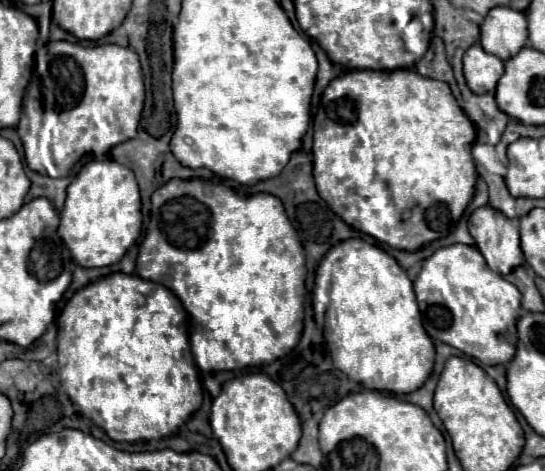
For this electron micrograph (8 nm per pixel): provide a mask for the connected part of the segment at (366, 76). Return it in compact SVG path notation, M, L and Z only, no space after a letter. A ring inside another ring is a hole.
M396 69L396 71L350 71L342 77L336 77L322 95L322 107L318 119L314 119L314 181L320 197L330 205L330 209L346 221L350 227L372 235L376 241L386 243L394 249L402 251L418 251L424 243L430 243L434 239L446 237L452 233L468 207L468 203L474 197L476 191L476 165L472 159L472 143L476 139L476 127L466 117L466 113L458 107L452 91L448 85L436 79L420 77L416 71L410 69Z

